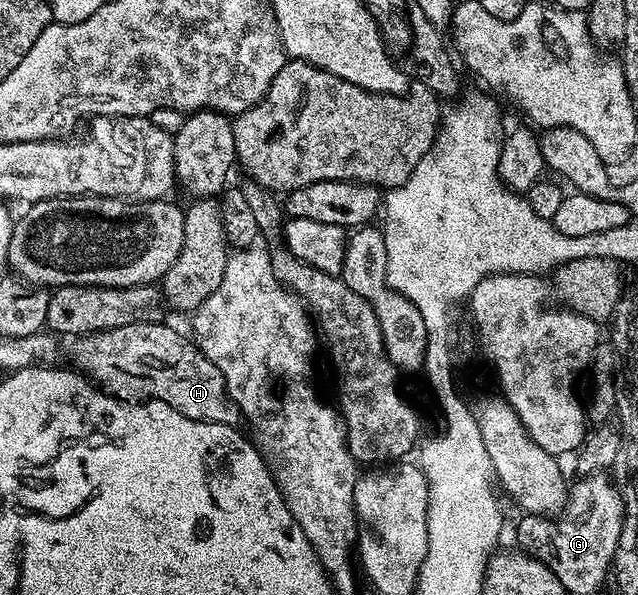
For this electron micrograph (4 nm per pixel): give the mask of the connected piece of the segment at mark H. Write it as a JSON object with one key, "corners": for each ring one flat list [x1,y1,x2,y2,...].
{"corners":[[141,322,81,335,73,341,71,363,106,393,123,401,162,401,197,422,239,427,241,410,231,403,223,373,187,335,166,325]]}

